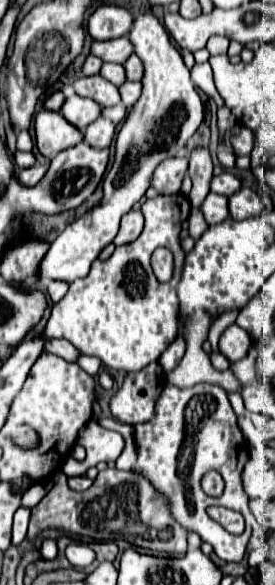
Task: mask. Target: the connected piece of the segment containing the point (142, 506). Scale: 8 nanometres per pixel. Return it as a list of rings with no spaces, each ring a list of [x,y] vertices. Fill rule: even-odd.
[[[116,468],[100,472],[94,484],[84,492],[72,490],[66,478],[56,478],[52,490],[32,508],[28,540],[34,542],[44,530],[62,530],[64,534],[88,540],[128,540],[132,546],[162,556],[182,556],[190,534],[188,528],[180,526],[180,522],[172,518],[164,494],[160,494],[144,474]]]

